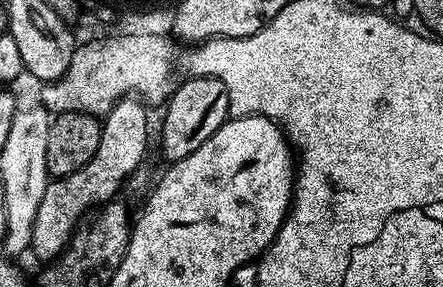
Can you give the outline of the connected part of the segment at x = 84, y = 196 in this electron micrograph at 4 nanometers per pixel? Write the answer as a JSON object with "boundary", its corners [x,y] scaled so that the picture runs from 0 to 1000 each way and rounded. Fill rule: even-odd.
{"boundary":[[[305,334],[269,352],[230,411],[221,526],[212,526],[212,554],[153,617],[111,627],[104,679],[95,679],[95,707],[86,721],[86,749],[77,749],[68,857],[68,882],[93,895],[93,913],[108,916],[133,895],[163,836],[165,812],[174,808],[183,780],[181,753],[196,728],[214,732],[255,697],[269,676],[262,669],[278,652],[280,627],[323,568],[325,530],[334,519],[334,394],[323,362],[327,355]]]}

